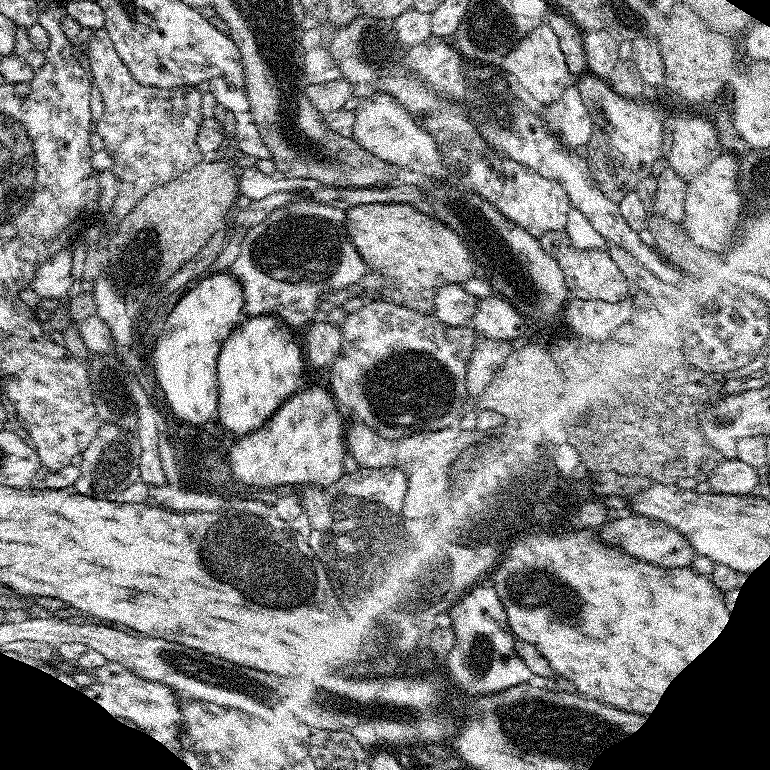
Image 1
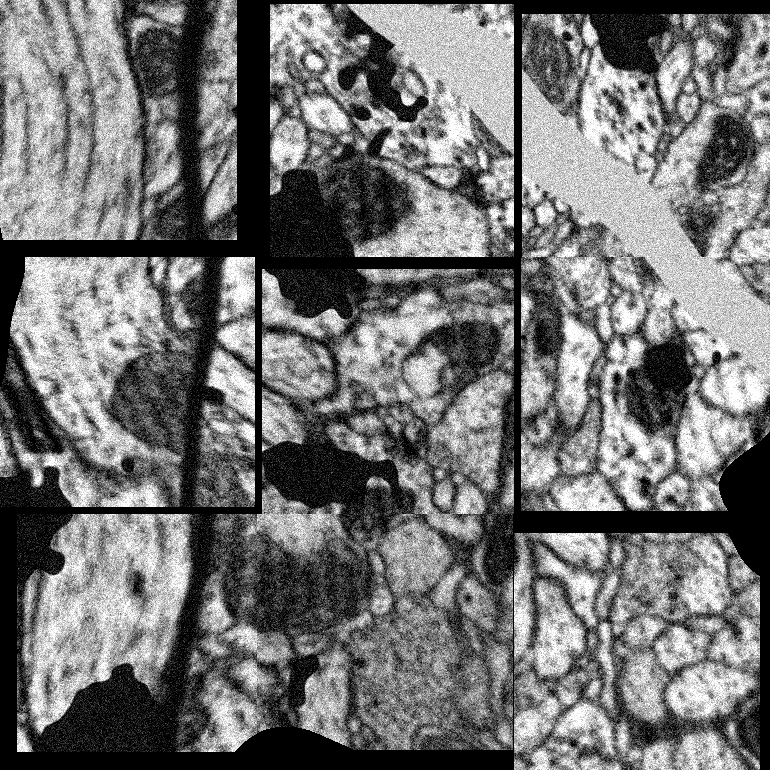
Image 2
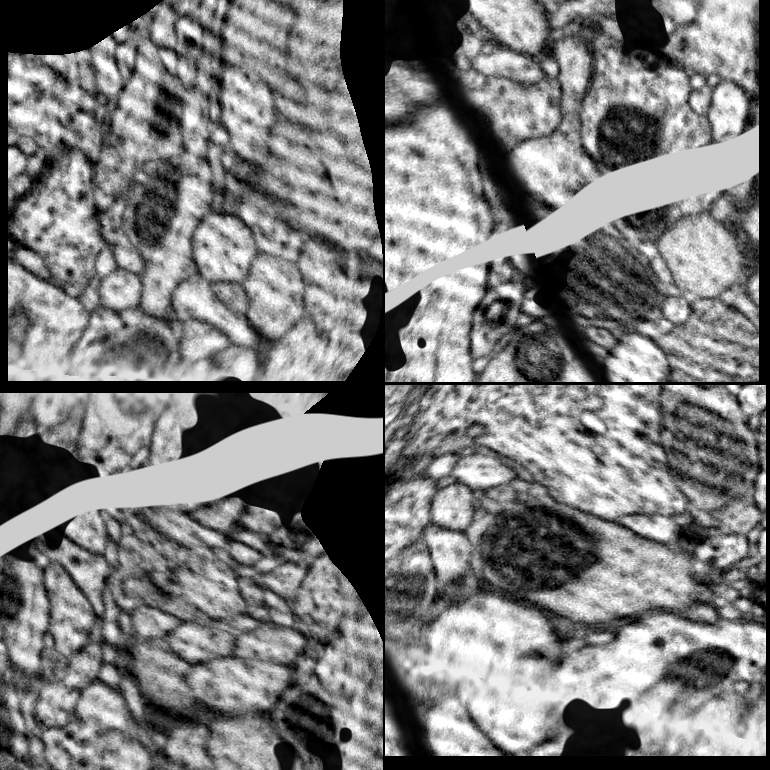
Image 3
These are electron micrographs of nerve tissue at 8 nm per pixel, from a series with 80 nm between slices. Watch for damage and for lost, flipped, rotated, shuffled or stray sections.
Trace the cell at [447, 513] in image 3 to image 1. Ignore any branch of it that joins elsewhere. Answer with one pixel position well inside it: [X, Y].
[97, 335]

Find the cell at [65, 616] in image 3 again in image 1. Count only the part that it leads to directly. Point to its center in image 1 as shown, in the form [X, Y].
[595, 274]

